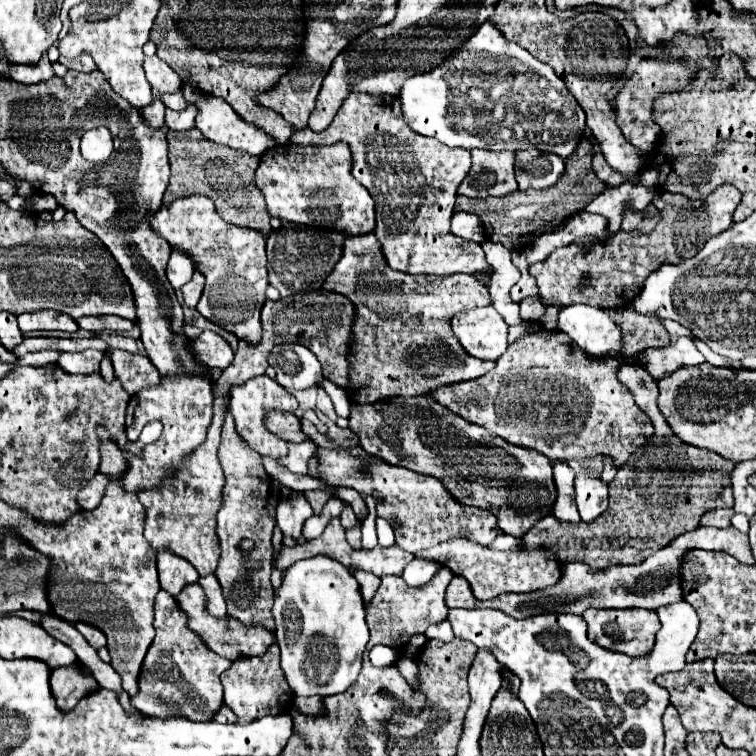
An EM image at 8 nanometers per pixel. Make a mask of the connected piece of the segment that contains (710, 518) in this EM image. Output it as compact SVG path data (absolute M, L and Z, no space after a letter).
M726 508L726 510L710 510L702 516L702 526L712 526L712 528L728 528L732 526L730 524L730 518L734 516L734 510L732 508Z

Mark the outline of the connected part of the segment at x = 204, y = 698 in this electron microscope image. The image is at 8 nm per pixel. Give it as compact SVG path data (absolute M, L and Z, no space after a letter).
M158 592L154 604L156 638L148 648L142 664L140 692L132 696L132 704L148 716L156 718L186 718L194 722L210 722L224 706L224 690L220 672L230 668L230 660L218 656L202 636L188 628L188 614L168 592Z

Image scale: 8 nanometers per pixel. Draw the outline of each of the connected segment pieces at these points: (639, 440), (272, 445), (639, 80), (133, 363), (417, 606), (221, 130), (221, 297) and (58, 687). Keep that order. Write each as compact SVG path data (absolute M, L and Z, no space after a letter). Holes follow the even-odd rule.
M572 304L564 308L558 316L558 330L566 332L574 342L564 344L558 332L544 328L532 330L532 326L526 326L526 332L506 348L506 352L500 356L496 366L486 376L438 388L438 392L432 392L430 396L434 396L434 400L446 404L446 408L470 420L472 424L484 426L496 436L502 436L506 442L524 448L534 448L550 460L582 462L596 454L602 454L612 456L616 460L616 466L620 468L630 458L630 454L636 448L644 446L646 440L652 438L654 434L650 418L636 406L632 392L618 380L618 372L624 360L612 354L618 354L618 350L621 350L621 330L618 330L618 326L602 310L594 312L594 308L586 304Z
M266 374L254 378L254 380L248 380L246 384L230 388L230 404L228 406L230 406L230 414L236 420L236 430L250 444L250 448L256 450L260 456L272 456L272 458L276 458L276 456L286 454L286 442L280 440L276 434L272 434L266 428L266 416L272 410L280 410L280 404L282 404L282 410L294 412L292 408L298 406L298 400L286 388L282 388L276 380L268 378ZM288 404L292 408L288 408Z
M660 56L660 58L642 58L640 64L634 68L634 74L628 78L624 88L620 90L614 110L616 110L616 120L618 126L622 128L622 134L626 140L630 140L636 148L640 150L654 150L658 146L660 138L660 128L654 122L654 100L662 94L674 94L684 90L696 80L696 64L688 58L676 58L676 56Z
M110 348L110 350L112 350L114 374L122 380L128 392L136 394L142 388L154 388L160 384L160 374L148 356L132 354L120 348Z
M444 566L434 576L434 580L430 580L430 584L420 588L408 586L400 576L384 576L380 588L376 590L374 598L366 606L366 622L370 628L370 642L366 650L370 650L374 644L386 644L396 650L402 650L410 636L422 634L430 624L444 620L446 618L444 610L448 610L445 594L450 580L452 580L452 572L446 570Z
M204 96L198 102L196 128L208 140L212 140L216 144L224 144L224 146L230 146L230 148L236 148L236 150L244 150L244 152L254 154L254 156L262 156L266 150L278 146L278 140L272 138L264 128L260 128L260 126L252 124L252 122L246 122L242 116L238 116L238 112L226 100L216 98L216 96Z
M190 196L162 206L152 218L150 226L164 236L170 246L190 252L196 268L206 276L206 286L198 302L198 312L220 324L224 330L234 332L250 344L258 344L262 336L260 310L266 300L268 270L266 270L266 236L252 228L242 228L224 222L214 202L206 196Z
M70 664L70 666L56 668L52 672L50 686L58 700L58 708L68 712L70 708L76 706L76 702L82 696L94 692L98 688L98 682L88 672L84 672L78 664Z

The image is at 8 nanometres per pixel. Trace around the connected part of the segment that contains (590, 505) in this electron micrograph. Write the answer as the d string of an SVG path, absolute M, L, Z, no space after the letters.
M584 468L576 476L576 504L584 522L594 520L608 508L608 484L596 476L596 470Z

